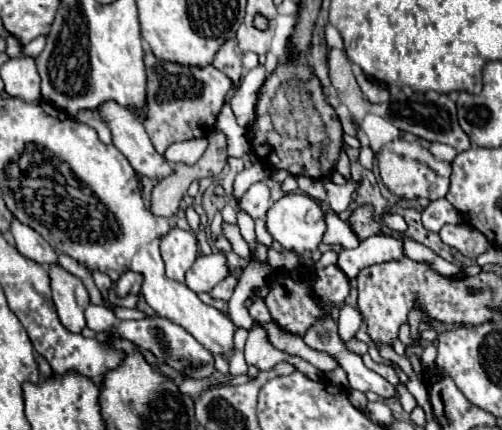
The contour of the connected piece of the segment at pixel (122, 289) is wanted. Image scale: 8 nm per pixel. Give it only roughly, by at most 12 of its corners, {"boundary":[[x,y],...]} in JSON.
{"boundary":[[123,272],[117,280],[117,296],[139,294],[143,276]]}

